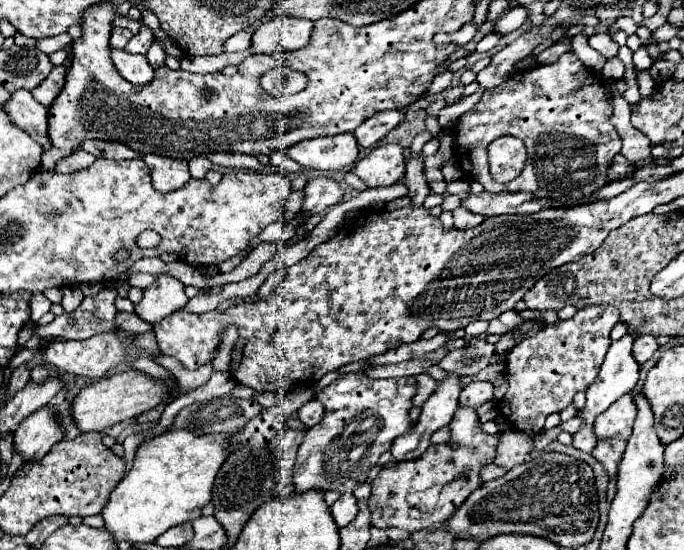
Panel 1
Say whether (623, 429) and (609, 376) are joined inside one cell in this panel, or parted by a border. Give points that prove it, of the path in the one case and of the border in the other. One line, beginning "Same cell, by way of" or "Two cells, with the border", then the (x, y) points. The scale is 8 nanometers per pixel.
Two cells, with the border (599, 439), (595, 433), (596, 418), (608, 410), (618, 398), (630, 393)

